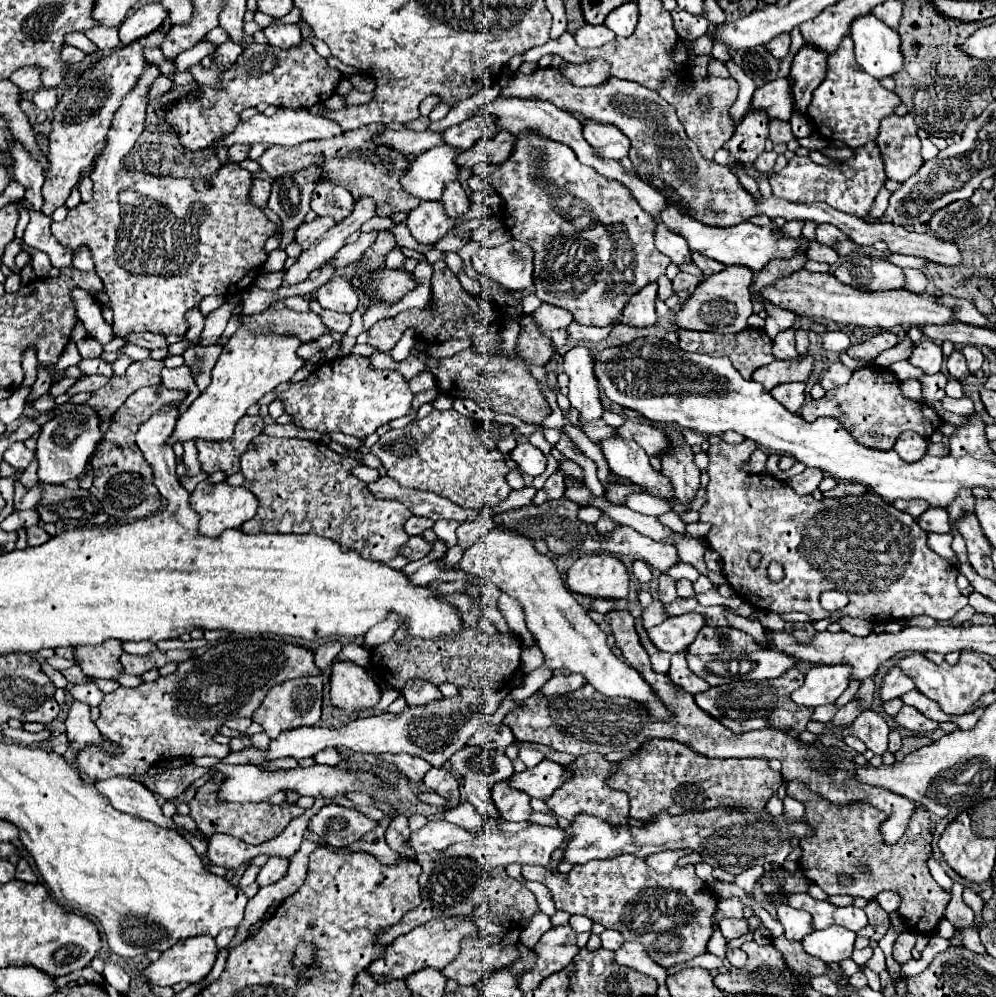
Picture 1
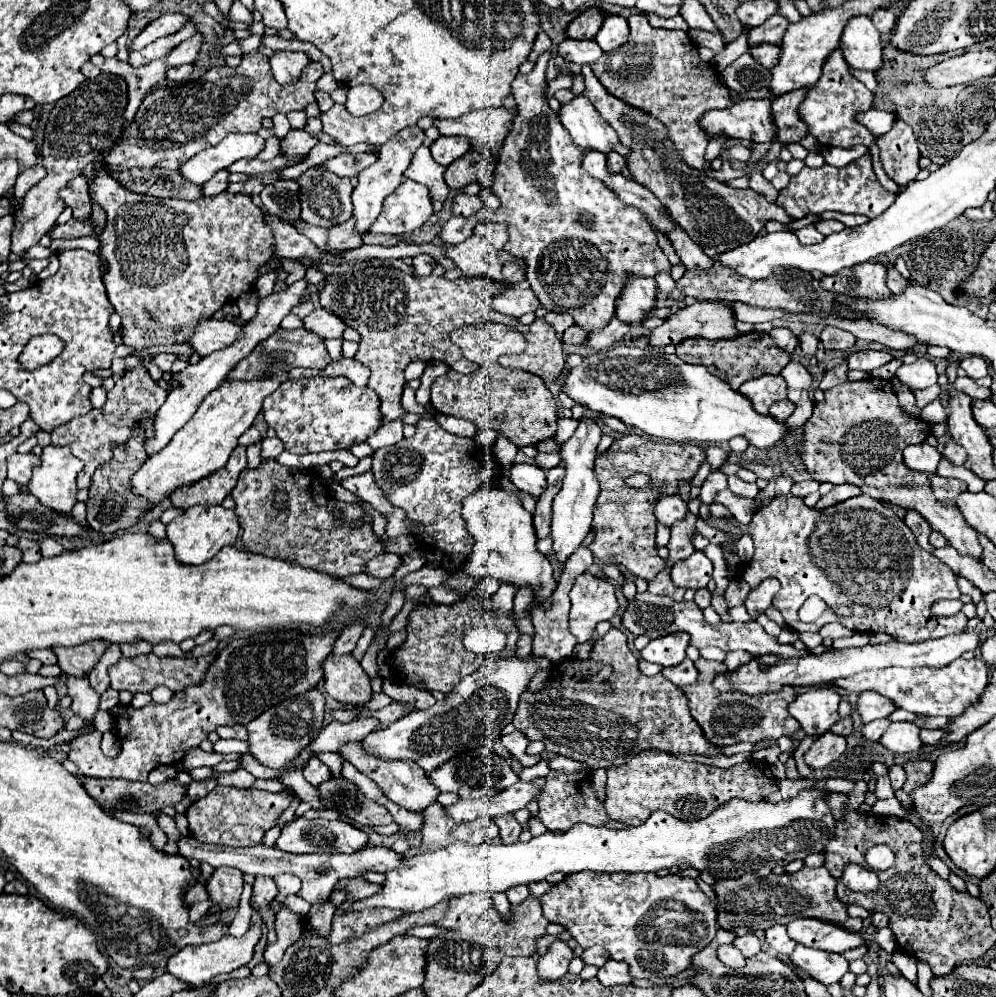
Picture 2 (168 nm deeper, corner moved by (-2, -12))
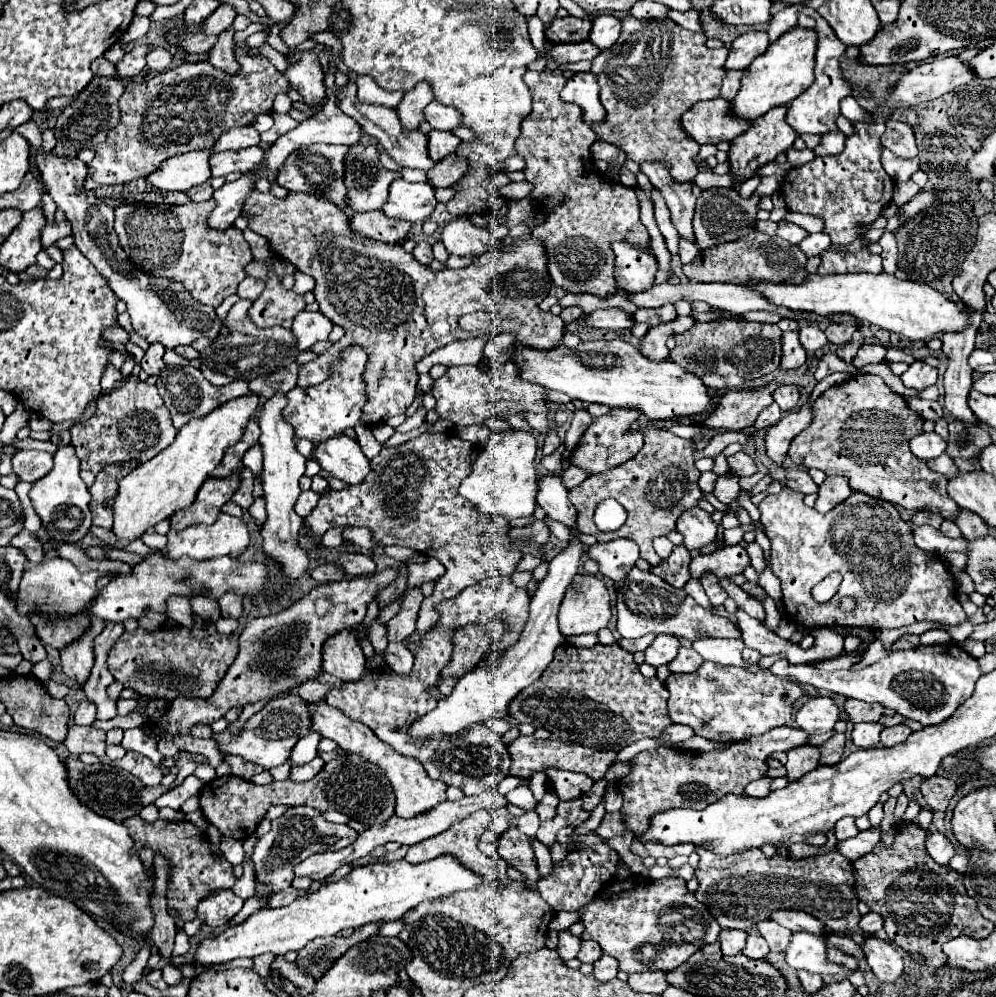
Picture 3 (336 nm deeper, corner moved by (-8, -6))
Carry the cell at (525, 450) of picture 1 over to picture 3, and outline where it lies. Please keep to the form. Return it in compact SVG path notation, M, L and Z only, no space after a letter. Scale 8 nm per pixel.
M560 476L542 478L536 500L538 500L538 506L542 506L552 520L562 522L568 528L574 526L578 510L568 500L568 490L564 488Z

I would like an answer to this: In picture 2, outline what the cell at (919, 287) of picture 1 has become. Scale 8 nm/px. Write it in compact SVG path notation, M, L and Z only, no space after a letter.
M888 268L888 282L886 284L892 290L892 294L902 294L910 286L910 282L896 268Z

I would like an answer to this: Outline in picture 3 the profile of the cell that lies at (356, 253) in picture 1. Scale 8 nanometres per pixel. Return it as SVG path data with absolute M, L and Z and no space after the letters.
M396 178L390 184L390 196L382 210L390 218L422 222L434 212L434 208L436 208L436 198L434 198L434 188L430 184L426 182L410 184L404 178Z

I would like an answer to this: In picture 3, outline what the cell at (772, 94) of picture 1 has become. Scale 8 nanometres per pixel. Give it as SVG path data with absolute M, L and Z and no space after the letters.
M712 98L704 102L696 102L690 110L686 110L680 118L682 130L696 144L718 144L722 140L730 142L750 126L750 122L742 122L730 112L730 102L724 98Z

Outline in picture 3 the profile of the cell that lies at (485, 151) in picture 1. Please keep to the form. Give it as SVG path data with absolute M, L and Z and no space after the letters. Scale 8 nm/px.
M450 154L426 172L426 182L434 188L448 188L454 186L462 178L462 174L466 174L466 170L468 162L464 158L458 158L456 154Z

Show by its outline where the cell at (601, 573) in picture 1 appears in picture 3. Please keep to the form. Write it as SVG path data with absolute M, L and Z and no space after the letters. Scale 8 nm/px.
M576 574L560 604L560 634L580 636L606 628L610 620L610 596L598 576Z

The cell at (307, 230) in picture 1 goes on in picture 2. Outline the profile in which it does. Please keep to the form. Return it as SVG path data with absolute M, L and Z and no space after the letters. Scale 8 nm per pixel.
M350 218L344 224L338 224L336 228L328 230L328 240L326 240L326 248L328 250L348 250L348 248L356 248L360 246L360 234L352 232L354 228L354 220Z

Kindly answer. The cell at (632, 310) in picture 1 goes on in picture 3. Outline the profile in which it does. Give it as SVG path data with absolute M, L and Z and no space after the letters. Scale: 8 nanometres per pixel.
M612 242L614 270L618 288L628 292L648 290L654 284L654 274L658 270L656 256L650 250L628 242Z

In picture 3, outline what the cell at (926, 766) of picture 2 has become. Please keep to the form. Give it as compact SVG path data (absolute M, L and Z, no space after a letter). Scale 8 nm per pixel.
M934 776L934 778L928 778L922 782L920 790L922 790L922 796L928 804L928 808L932 810L946 810L948 808L948 802L950 798L954 796L956 792L956 782L950 780L950 778L942 778L942 776Z

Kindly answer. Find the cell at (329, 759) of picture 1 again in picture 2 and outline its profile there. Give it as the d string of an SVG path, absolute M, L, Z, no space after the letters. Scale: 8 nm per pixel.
M316 756L308 760L308 764L304 766L302 772L304 772L304 778L306 778L310 784L314 784L314 786L320 786L320 784L324 784L324 782L328 782L328 780L332 778L330 768L328 768L326 764L322 764Z

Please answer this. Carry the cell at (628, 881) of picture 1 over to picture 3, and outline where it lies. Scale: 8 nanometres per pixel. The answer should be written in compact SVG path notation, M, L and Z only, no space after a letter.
M630 876L628 880L614 880L590 906L582 908L582 922L586 930L580 938L598 942L602 952L614 956L618 970L626 974L646 970L670 972L704 944L716 942L720 934L714 916L694 898L694 892L686 888L682 878L648 880Z

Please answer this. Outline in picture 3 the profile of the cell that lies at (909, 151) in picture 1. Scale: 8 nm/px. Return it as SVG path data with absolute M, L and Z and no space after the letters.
M898 120L886 122L886 132L882 134L882 146L892 150L896 156L904 156L904 158L914 158L918 154L912 128Z

